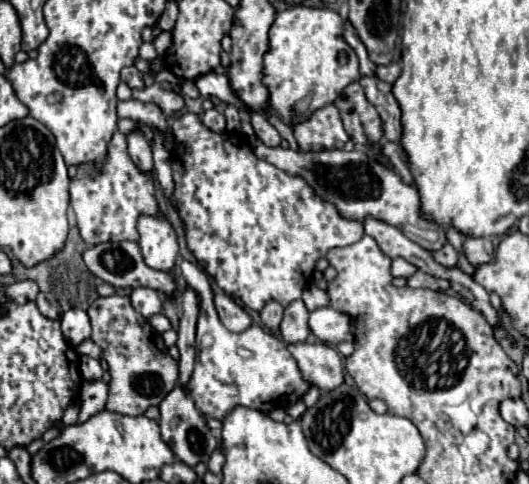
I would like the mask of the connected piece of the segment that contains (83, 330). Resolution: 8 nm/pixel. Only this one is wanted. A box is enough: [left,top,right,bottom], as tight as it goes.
[62,309,90,347]

